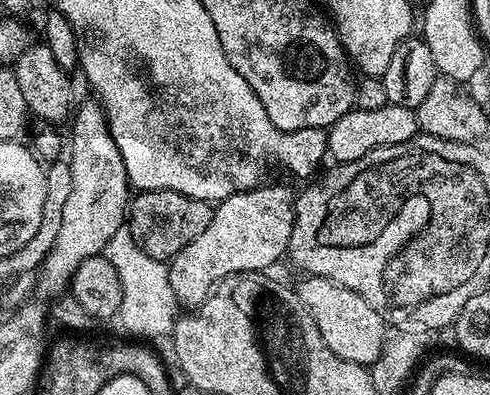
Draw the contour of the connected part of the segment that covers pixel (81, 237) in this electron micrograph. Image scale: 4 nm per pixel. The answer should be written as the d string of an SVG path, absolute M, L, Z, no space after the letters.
M97 102L77 105L73 113L74 125L68 132L68 156L70 152L70 189L66 192L66 201L62 204L62 212L58 216L58 233L50 252L42 259L40 271L37 273L38 284L46 292L61 293L69 285L70 277L88 258L99 255L106 243L128 220L128 209L132 199L132 189L128 182L128 174L124 170L124 160L116 150L116 142L112 142L110 127L102 105Z

